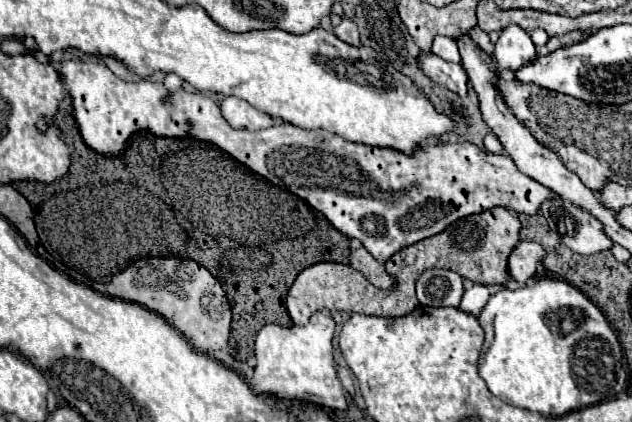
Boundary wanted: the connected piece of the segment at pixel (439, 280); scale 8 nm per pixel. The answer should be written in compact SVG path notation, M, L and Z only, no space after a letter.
M427 269L417 279L417 299L429 307L457 307L463 295L463 279L449 269Z

